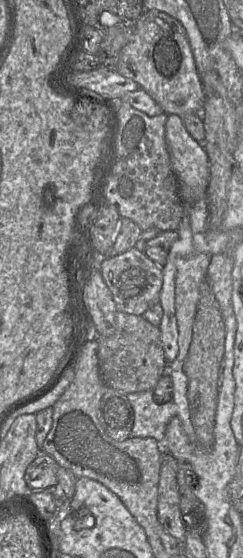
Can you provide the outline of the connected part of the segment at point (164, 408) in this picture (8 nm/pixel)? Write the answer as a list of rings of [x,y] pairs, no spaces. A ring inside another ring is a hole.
[[[142,391],[127,394],[133,408],[134,423],[130,437],[153,438],[164,447],[167,424],[177,415],[174,401],[157,404],[153,391]]]

